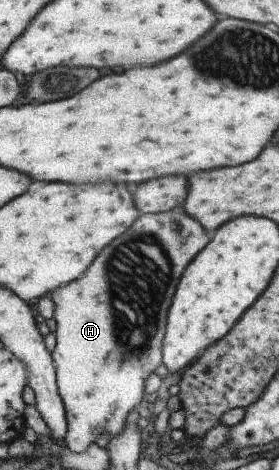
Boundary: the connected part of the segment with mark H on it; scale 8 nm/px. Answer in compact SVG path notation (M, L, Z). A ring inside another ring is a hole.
M179 208L142 214L133 229L125 233L125 237L113 241L113 245L109 245L109 249L105 249L105 253L93 261L93 269L89 269L85 277L52 291L51 297L57 305L54 317L57 323L56 346L52 355L69 423L64 446L75 453L85 453L105 433L113 438L125 431L129 413L145 399L147 379L164 363L167 315L172 308L181 275L184 277L188 265L208 247L213 236L195 219ZM141 263L149 275L139 275L135 279L135 269L141 269Z

